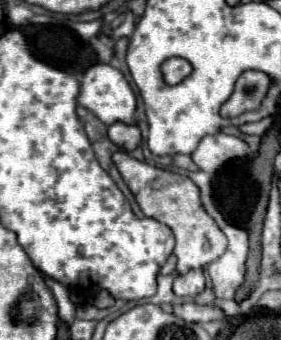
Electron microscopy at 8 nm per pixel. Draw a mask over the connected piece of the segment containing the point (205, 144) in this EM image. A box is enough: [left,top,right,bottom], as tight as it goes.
[191,133,249,173]

